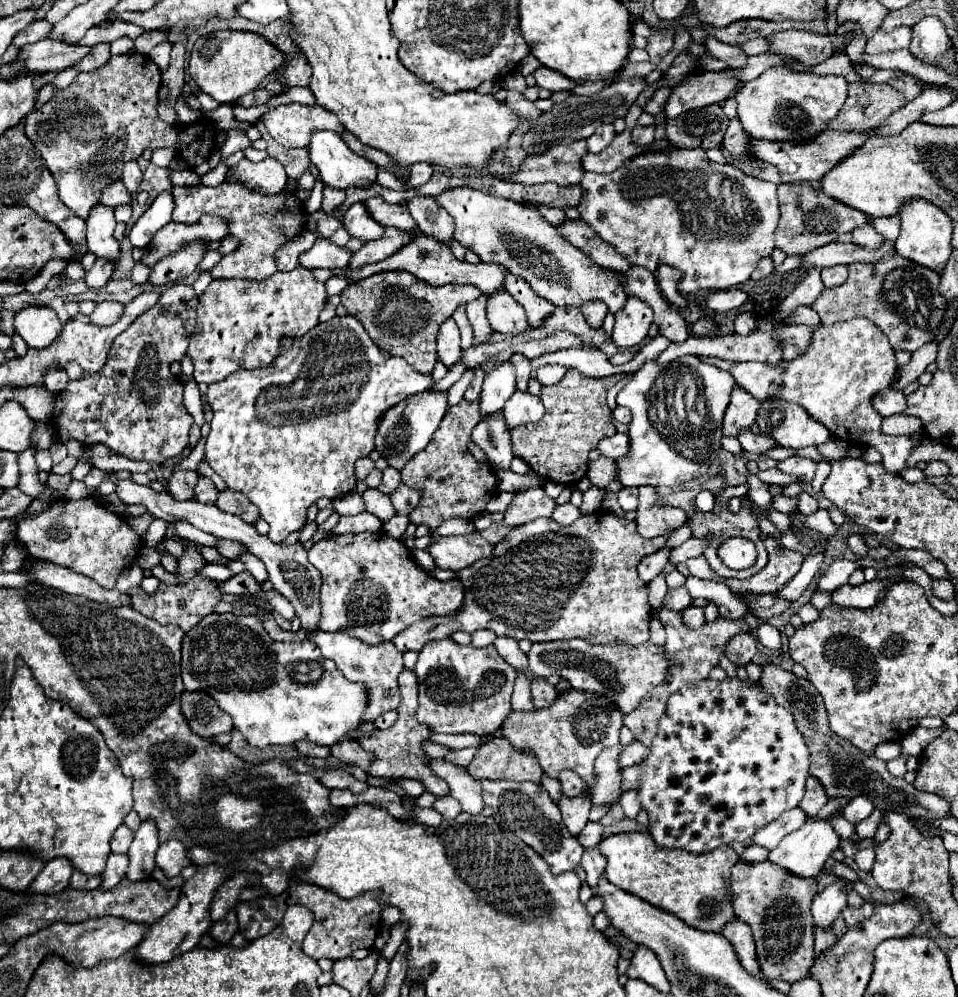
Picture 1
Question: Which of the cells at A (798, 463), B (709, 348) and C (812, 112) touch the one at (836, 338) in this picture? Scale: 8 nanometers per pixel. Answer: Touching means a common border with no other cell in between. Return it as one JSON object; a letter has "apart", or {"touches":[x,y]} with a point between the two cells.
{"A":"apart","B":{"touches":[760,361]},"C":"apart"}

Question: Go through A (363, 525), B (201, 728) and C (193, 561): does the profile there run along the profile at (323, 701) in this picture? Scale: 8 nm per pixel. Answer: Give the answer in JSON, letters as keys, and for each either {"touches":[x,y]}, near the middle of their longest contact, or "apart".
{"A":"apart","B":{"touches":[216,703]},"C":{"touches":[199,621]}}

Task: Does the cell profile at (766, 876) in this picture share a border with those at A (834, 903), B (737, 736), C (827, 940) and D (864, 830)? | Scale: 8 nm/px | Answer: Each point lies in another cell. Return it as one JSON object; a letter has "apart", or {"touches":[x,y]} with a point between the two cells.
{"A":{"touches":[810,907]},"B":"apart","C":{"touches":[814,939]},"D":"apart"}

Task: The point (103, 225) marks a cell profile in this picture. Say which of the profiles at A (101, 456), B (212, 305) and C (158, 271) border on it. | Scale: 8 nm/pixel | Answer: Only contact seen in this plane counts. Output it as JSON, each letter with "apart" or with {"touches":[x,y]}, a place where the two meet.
{"A":"apart","B":"apart","C":"apart"}

